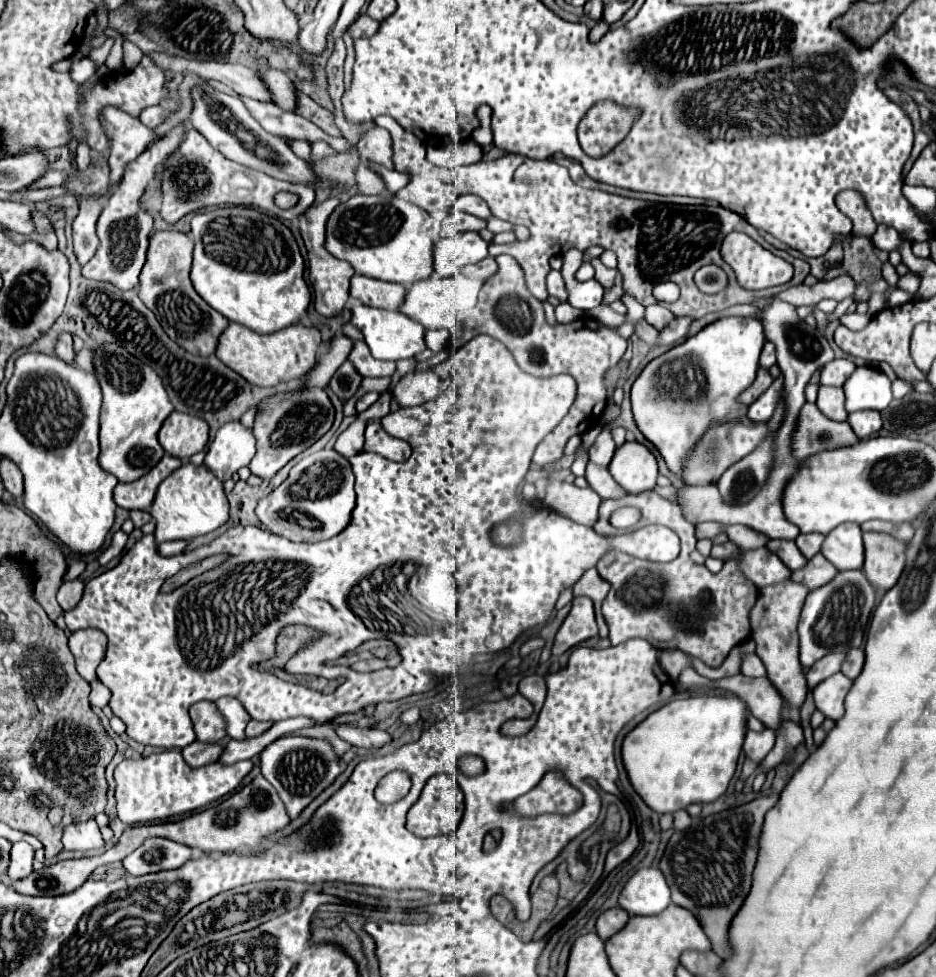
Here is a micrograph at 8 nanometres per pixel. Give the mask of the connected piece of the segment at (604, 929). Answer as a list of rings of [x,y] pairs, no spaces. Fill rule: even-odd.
[[[614,907],[614,909],[608,909],[606,913],[602,913],[596,921],[596,933],[600,935],[600,939],[610,939],[612,935],[616,935],[618,931],[624,929],[626,921],[630,919],[630,915],[620,909],[620,907]]]

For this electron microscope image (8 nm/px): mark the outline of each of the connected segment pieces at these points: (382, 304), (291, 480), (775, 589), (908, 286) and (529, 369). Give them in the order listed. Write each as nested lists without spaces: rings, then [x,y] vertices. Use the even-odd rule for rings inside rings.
[[[354,275],[350,281],[350,295],[360,299],[364,305],[378,309],[400,309],[400,303],[406,297],[406,287],[364,275]]]
[[[324,449],[298,461],[288,479],[268,497],[260,499],[256,515],[262,521],[262,527],[280,537],[316,543],[338,535],[350,523],[350,513],[356,505],[354,501],[354,473],[348,459],[336,451]]]
[[[792,579],[786,583],[770,585],[760,591],[760,597],[750,613],[752,639],[756,641],[756,655],[762,659],[768,671],[768,679],[772,679],[774,687],[778,687],[780,695],[792,709],[800,709],[808,693],[806,675],[798,659],[798,633],[796,633],[798,617],[806,595],[808,589],[802,583],[794,583]]]
[[[906,273],[904,277],[900,277],[898,281],[898,287],[902,287],[904,291],[910,291],[910,293],[916,293],[920,289],[920,275],[918,273]]]
[[[498,255],[496,263],[498,263],[496,275],[488,279],[480,291],[480,301],[478,301],[480,327],[476,335],[486,333],[498,339],[500,343],[504,343],[514,355],[518,367],[528,375],[552,377],[558,373],[568,373],[578,383],[578,397],[570,407],[568,415],[536,447],[532,463],[536,463],[538,467],[544,467],[558,461],[564,455],[566,441],[572,435],[580,433],[580,425],[584,421],[586,421],[586,427],[592,425],[590,421],[594,419],[592,413],[598,401],[600,401],[600,415],[602,415],[606,407],[606,397],[608,397],[606,375],[622,359],[628,347],[628,339],[624,339],[618,333],[618,327],[604,325],[594,317],[580,317],[568,325],[560,325],[560,323],[550,325],[544,317],[542,303],[534,299],[534,295],[526,289],[524,273],[516,263],[516,259],[510,255]]]

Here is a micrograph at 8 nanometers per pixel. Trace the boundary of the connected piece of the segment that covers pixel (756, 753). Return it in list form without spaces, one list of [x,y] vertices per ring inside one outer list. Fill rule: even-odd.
[[[764,729],[760,733],[748,731],[746,733],[746,741],[744,741],[744,755],[750,761],[760,763],[770,753],[770,749],[774,747],[774,741],[776,741],[776,735],[770,729]]]

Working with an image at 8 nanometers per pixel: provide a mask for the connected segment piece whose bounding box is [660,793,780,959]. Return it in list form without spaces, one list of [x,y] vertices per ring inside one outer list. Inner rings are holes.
[[[772,793],[706,819],[696,819],[686,831],[676,831],[672,835],[660,861],[660,871],[672,889],[672,903],[692,911],[708,935],[712,951],[722,959],[730,959],[732,955],[728,939],[730,923],[750,891],[764,815],[776,805],[778,797],[778,793]]]

